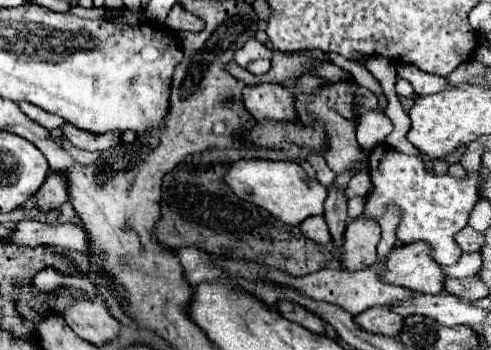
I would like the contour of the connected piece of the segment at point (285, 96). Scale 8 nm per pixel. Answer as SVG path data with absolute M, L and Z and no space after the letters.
M261 83L243 89L243 101L249 113L261 123L269 121L297 121L293 95L279 83Z

